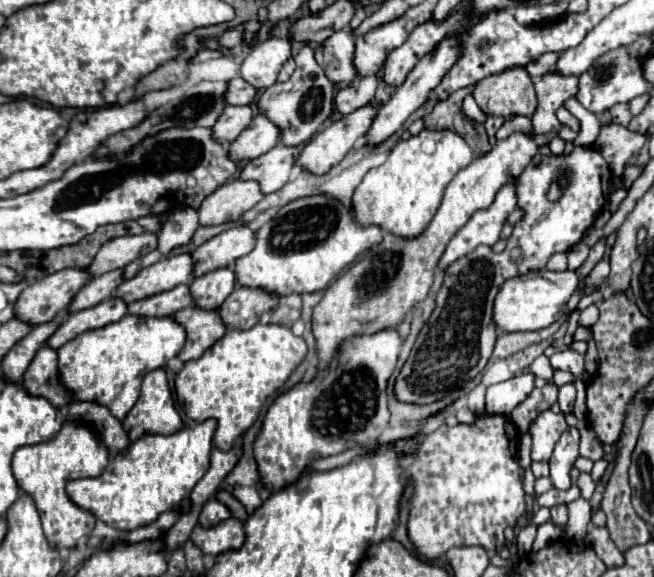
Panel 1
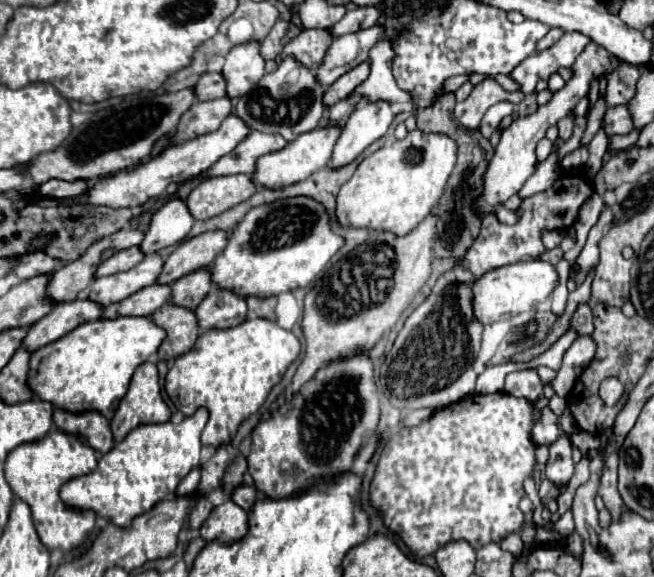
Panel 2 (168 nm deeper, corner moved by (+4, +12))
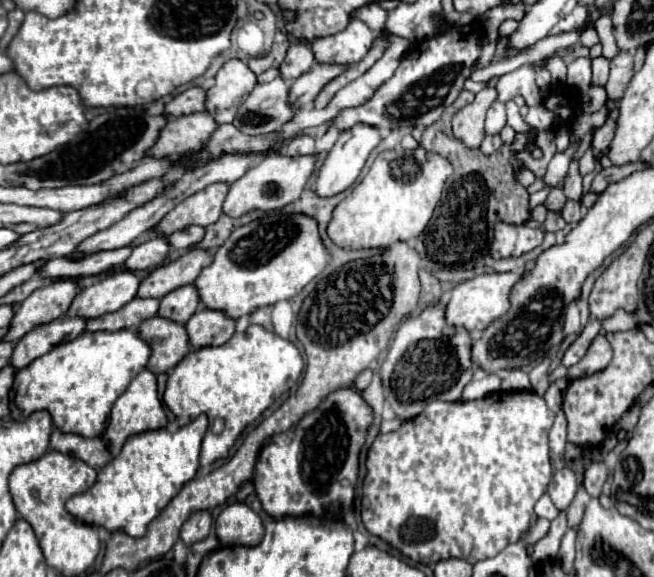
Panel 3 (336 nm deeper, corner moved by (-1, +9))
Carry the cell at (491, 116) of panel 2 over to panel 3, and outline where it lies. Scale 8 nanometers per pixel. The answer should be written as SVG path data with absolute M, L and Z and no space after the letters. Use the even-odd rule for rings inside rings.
M487 135L487 137L483 139L483 143L481 143L479 149L481 149L485 155L491 155L491 153L497 151L501 145L503 145L503 143L501 143L501 137L499 137L499 135L493 135L493 137Z

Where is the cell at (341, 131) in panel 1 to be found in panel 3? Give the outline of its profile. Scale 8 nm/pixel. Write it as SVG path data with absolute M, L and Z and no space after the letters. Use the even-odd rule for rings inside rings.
M271 153L263 157L259 165L249 169L241 179L229 185L229 193L223 203L223 213L227 217L241 217L245 213L251 213L255 209L259 211L273 211L273 209L283 209L285 205L293 203L301 191L305 189L305 183L309 181L313 167L315 167L317 157L307 155L307 157L287 157L281 153Z

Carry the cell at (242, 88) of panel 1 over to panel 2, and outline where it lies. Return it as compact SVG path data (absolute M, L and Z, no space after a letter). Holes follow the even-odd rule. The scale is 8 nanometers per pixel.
M202 74L196 82L198 100L214 100L226 96L226 80L222 74Z

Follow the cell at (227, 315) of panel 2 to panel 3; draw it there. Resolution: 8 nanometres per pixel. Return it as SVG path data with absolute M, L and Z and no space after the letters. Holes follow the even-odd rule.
M201 307L193 313L193 317L185 323L189 345L195 349L201 347L217 347L227 343L235 333L235 321L229 319L223 311L213 311Z

